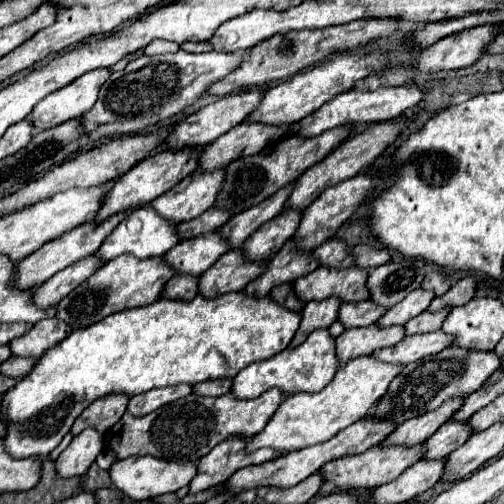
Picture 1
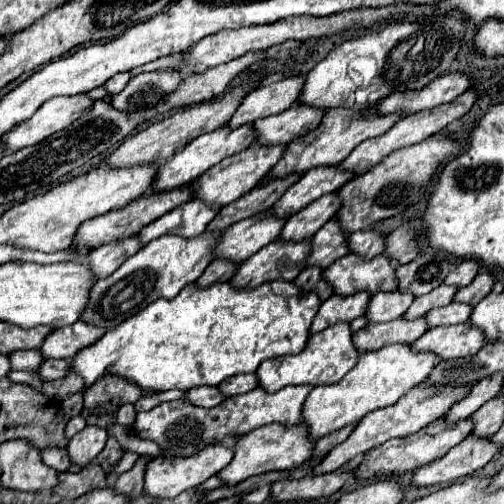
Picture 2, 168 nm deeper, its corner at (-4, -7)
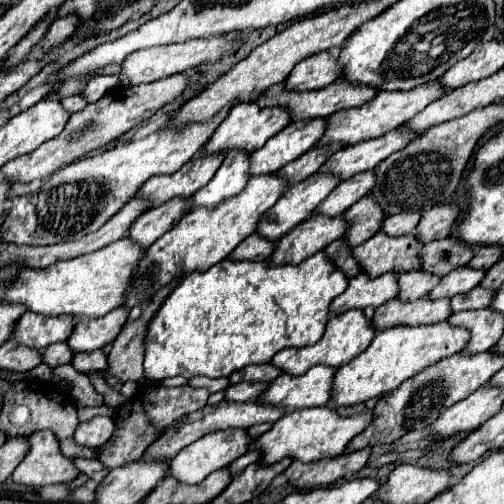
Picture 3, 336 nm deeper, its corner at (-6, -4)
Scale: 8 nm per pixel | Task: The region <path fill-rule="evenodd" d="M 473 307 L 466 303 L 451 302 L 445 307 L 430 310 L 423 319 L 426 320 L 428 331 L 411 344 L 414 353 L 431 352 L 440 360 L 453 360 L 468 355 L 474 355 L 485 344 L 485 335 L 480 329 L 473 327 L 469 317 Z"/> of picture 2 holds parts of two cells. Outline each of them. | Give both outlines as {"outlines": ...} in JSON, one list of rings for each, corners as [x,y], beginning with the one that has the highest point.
{"outlines":[[[[451,302],[445,307],[438,307],[430,310],[423,319],[426,320],[428,330],[434,327],[441,327],[445,325],[457,325],[457,323],[469,322],[469,317],[473,307],[466,305],[466,303]]],[[[470,322],[434,327],[411,344],[414,353],[431,352],[440,360],[474,355],[485,344],[485,335]]]]}

